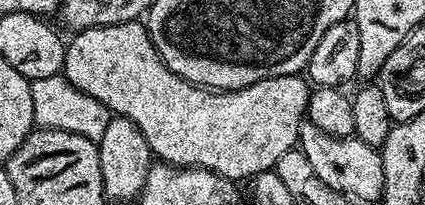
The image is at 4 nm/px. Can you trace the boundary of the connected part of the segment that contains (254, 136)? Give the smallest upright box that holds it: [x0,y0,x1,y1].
[62,20,312,180]

